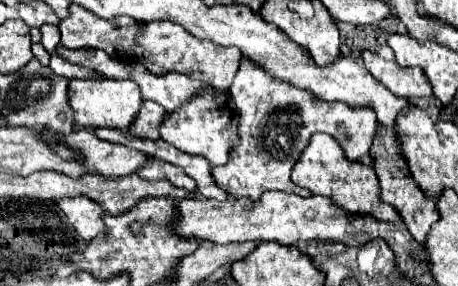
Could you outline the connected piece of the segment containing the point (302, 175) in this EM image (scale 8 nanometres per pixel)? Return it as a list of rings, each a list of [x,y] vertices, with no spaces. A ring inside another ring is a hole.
[[[315,132],[311,136],[303,156],[293,166],[291,180],[297,186],[301,186],[301,188],[311,190],[311,194],[329,196],[345,212],[351,212],[351,214],[371,214],[377,220],[385,220],[385,222],[401,220],[401,216],[395,212],[395,208],[391,208],[391,206],[381,202],[381,198],[379,198],[381,190],[379,190],[379,180],[377,180],[375,170],[371,166],[361,164],[361,162],[347,160],[345,154],[343,154],[343,148],[329,134]]]

